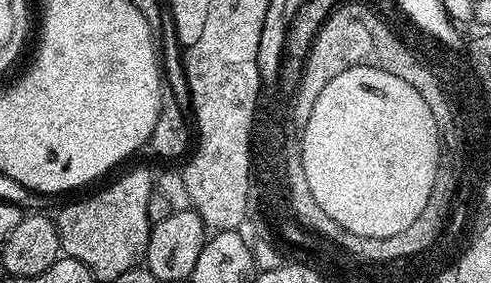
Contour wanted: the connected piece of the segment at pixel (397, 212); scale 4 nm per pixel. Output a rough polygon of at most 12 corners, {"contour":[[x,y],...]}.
{"contour":[[345,69],[317,97],[305,181],[349,233],[393,237],[437,191],[425,97]]}

